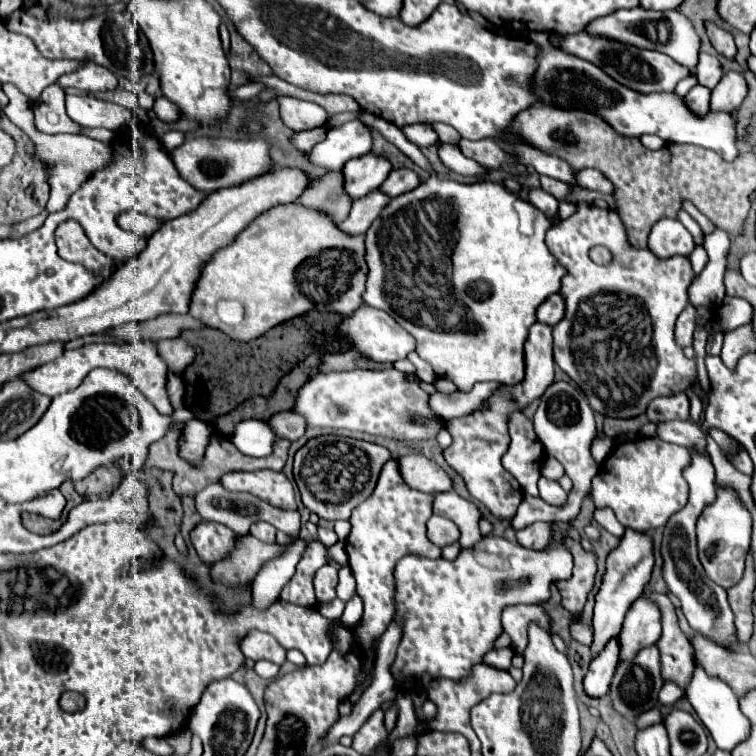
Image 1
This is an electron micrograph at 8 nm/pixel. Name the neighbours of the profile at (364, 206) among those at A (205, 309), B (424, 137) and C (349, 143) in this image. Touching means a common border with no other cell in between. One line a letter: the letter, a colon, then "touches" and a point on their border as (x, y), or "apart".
A: touches (348, 233)
B: apart
C: apart

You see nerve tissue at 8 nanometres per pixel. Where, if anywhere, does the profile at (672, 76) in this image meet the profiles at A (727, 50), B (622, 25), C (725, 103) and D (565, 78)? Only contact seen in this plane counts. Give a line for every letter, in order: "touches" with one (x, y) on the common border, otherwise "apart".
A: apart
B: touches (641, 48)
C: apart
D: touches (611, 75)

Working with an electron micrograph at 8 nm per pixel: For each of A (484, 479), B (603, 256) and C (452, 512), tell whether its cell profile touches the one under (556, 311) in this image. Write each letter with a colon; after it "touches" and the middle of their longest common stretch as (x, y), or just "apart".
A: touches (544, 323)
B: apart
C: apart

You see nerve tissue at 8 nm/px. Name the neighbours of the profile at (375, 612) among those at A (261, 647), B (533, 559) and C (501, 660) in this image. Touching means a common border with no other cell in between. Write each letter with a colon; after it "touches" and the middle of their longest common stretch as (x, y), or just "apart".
A: apart
B: touches (395, 579)
C: apart

